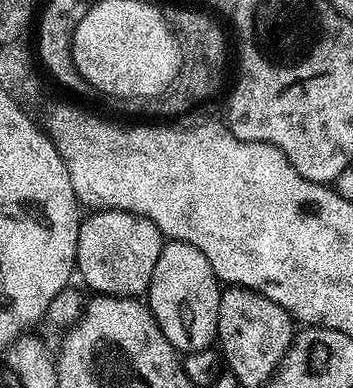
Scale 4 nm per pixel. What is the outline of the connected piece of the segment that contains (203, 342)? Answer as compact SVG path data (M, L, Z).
M165 242L162 253L158 253L158 265L154 265L154 277L150 277L150 285L146 292L146 302L152 311L156 324L162 329L162 333L181 353L202 351L211 348L217 342L216 326L218 325L218 305L222 284L216 278L214 269L206 257L194 245Z

